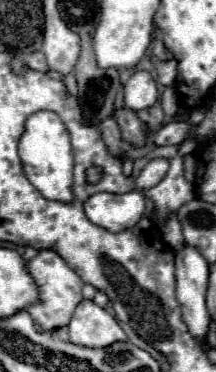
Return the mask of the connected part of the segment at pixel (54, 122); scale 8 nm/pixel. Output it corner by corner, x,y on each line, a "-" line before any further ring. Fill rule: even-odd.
38,111
28,117
26,121
26,131
20,139
18,153
24,163
24,171
28,175
28,181
50,201
60,201
60,203
72,203
74,193
72,193
72,149
70,149
70,135
66,127
62,125
60,117
50,111

